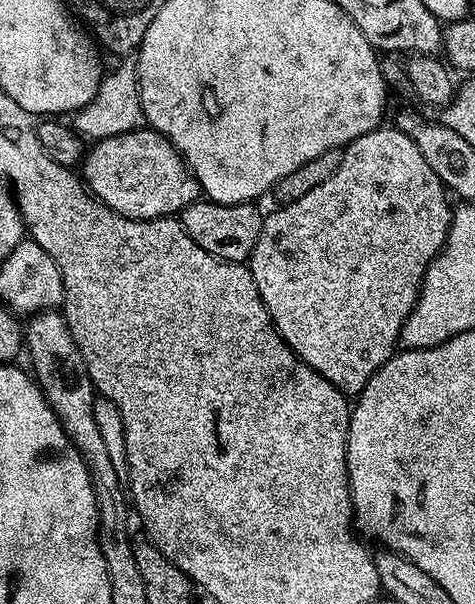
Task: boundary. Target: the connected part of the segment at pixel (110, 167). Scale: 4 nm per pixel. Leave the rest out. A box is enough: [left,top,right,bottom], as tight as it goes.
[80,128,200,218]

